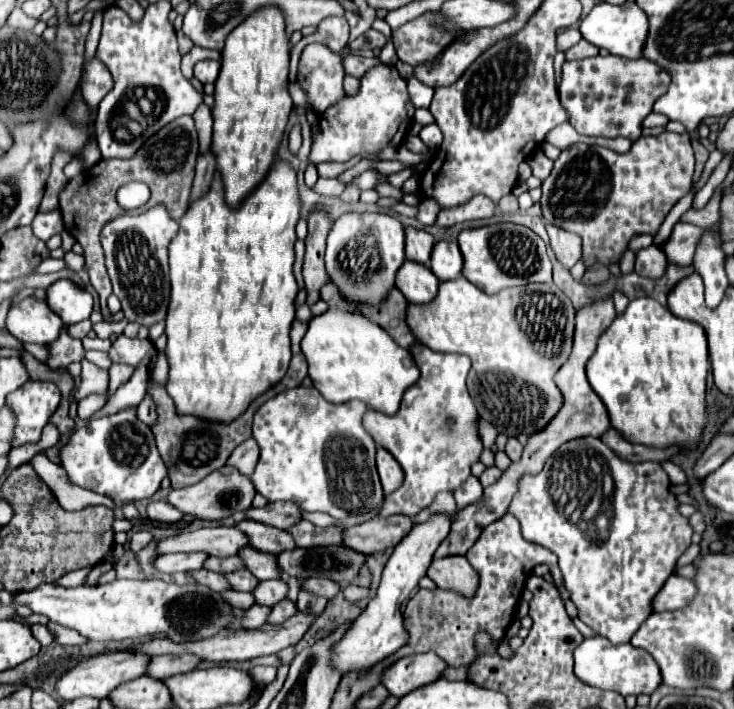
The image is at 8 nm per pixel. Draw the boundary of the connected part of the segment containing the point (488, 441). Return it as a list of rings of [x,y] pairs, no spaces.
[[[480,421],[480,437],[482,437],[482,443],[486,449],[494,449],[496,445],[496,437],[498,437],[498,431],[486,423],[486,421]]]

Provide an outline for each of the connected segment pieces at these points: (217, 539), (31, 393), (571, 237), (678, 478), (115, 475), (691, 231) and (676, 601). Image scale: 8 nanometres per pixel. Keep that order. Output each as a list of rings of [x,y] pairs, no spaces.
[[[202,527],[198,531],[182,531],[156,539],[156,553],[204,551],[214,557],[228,557],[236,555],[244,545],[248,545],[248,539],[236,527]]]
[[[26,381],[18,391],[8,395],[8,407],[16,411],[16,439],[12,447],[36,443],[58,403],[60,391],[52,381]]]
[[[552,223],[546,225],[546,231],[550,235],[550,245],[560,259],[564,267],[572,267],[582,257],[582,239],[576,233],[564,231],[560,227],[554,227]]]
[[[664,461],[662,463],[662,469],[668,473],[668,477],[670,477],[672,483],[686,483],[686,475],[682,473],[682,469],[678,465],[674,465],[670,461]]]
[[[134,407],[76,429],[70,441],[62,445],[60,457],[62,467],[76,485],[122,503],[152,497],[166,477],[166,465],[158,455],[154,435],[150,427],[136,417]]]
[[[676,223],[668,241],[664,243],[664,253],[670,261],[678,265],[690,265],[693,263],[698,239],[700,239],[700,227],[688,223]]]
[[[672,573],[664,587],[658,591],[658,597],[654,601],[654,611],[676,611],[680,607],[686,607],[696,597],[696,583],[692,579],[680,577]]]

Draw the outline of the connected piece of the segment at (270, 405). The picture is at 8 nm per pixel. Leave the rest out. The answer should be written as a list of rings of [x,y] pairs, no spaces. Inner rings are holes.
[[[302,385],[268,399],[254,413],[252,423],[252,437],[260,447],[258,465],[250,475],[254,489],[268,501],[306,501],[306,511],[328,513],[334,519],[346,519],[376,509],[384,493],[374,461],[376,443],[362,425],[366,409],[362,401],[342,405],[328,403],[314,387]],[[328,473],[332,473],[332,495]]]

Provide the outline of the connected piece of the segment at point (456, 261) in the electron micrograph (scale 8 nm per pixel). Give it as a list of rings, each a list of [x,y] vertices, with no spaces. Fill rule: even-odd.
[[[438,241],[432,251],[432,273],[440,281],[450,281],[462,275],[462,253],[454,241]]]

